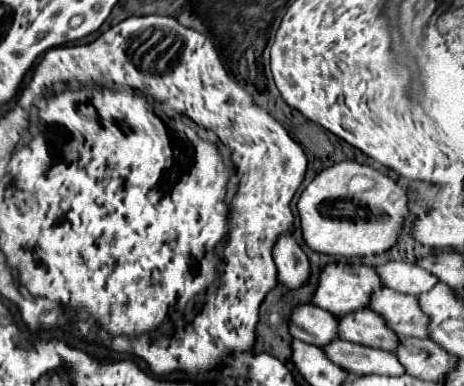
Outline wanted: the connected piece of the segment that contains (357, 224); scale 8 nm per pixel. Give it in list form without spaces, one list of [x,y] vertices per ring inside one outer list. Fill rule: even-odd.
[[[342,161],[318,173],[298,199],[296,207],[308,247],[336,257],[368,257],[386,253],[398,245],[404,223],[410,217],[406,189],[388,175],[356,161]],[[354,175],[366,175],[368,179],[374,179],[374,187],[370,191],[350,193],[348,181]]]

